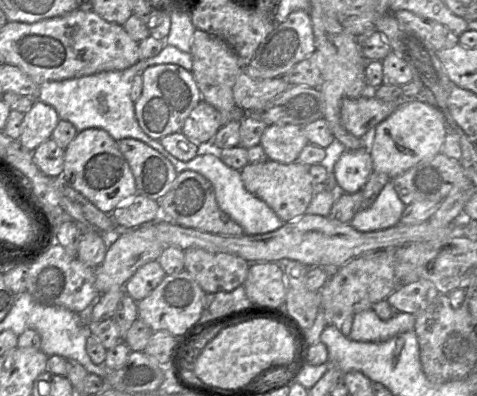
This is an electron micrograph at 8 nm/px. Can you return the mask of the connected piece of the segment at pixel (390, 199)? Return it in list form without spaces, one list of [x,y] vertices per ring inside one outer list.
[[[390,180],[370,207],[362,208],[356,213],[351,221],[351,225],[360,232],[391,228],[399,223],[405,207]]]

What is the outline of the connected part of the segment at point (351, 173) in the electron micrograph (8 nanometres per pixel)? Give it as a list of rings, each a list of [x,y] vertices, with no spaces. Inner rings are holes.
[[[367,148],[345,150],[337,161],[328,164],[332,165],[338,191],[348,194],[360,191],[373,172],[372,158]]]

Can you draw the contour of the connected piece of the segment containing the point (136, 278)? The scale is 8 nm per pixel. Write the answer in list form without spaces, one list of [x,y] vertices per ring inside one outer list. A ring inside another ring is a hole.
[[[157,260],[141,266],[124,285],[124,291],[136,302],[147,297],[164,279],[166,273]]]

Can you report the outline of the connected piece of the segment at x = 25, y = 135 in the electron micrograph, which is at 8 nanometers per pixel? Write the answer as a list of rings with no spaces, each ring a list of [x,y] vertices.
[[[34,100],[31,108],[24,113],[18,142],[24,149],[33,152],[41,143],[51,138],[59,120],[60,117],[52,106]]]

